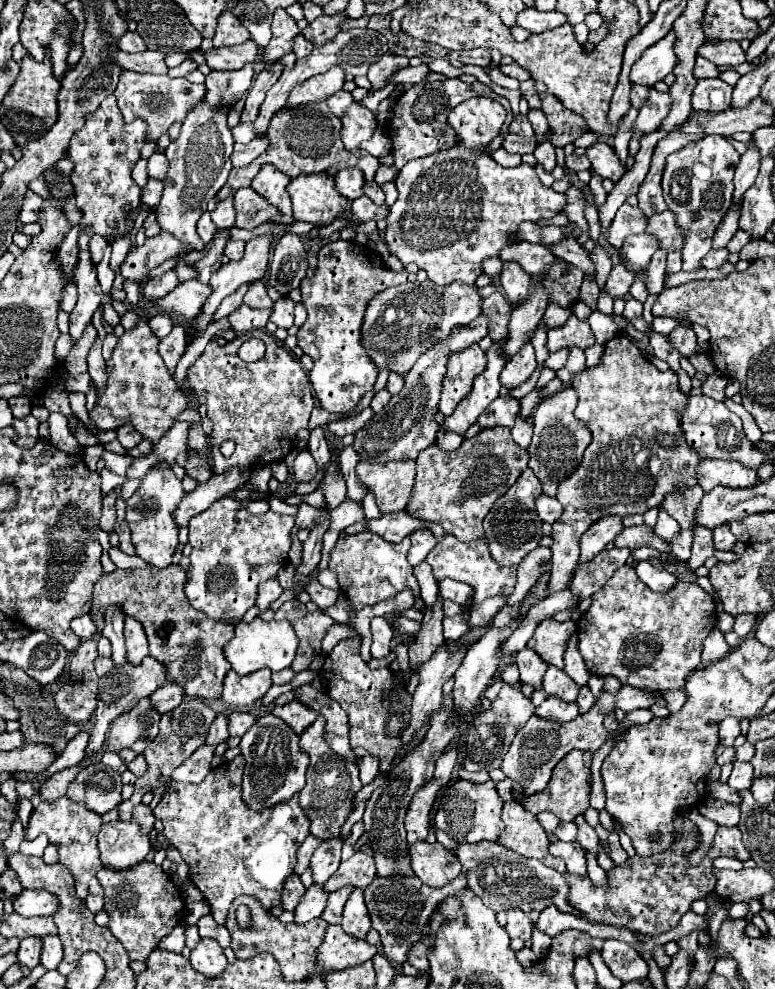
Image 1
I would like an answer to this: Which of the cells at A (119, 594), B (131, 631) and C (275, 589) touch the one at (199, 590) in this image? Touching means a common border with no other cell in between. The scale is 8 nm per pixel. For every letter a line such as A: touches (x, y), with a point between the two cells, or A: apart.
A: touches (197, 608)
B: apart
C: touches (258, 587)

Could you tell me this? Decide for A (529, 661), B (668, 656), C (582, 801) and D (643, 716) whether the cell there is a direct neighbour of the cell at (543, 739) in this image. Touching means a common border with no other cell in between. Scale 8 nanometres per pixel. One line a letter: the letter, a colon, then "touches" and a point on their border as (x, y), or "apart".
A: apart
B: touches (639, 687)
C: touches (553, 768)
D: touches (638, 708)

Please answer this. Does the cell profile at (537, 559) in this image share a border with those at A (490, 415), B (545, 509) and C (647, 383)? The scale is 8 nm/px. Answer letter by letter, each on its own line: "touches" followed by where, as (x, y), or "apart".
A: apart
B: apart
C: touches (550, 560)

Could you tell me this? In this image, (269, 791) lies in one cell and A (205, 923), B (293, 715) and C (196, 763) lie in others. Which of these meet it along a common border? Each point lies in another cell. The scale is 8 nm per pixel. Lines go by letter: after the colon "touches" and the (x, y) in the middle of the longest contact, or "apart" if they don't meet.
A: apart
B: touches (285, 722)
C: apart

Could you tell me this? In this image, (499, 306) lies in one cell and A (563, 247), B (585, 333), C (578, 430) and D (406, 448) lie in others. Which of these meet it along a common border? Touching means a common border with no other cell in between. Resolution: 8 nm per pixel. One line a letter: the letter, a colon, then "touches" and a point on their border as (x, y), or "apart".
A: apart
B: apart
C: apart
D: touches (487, 322)

